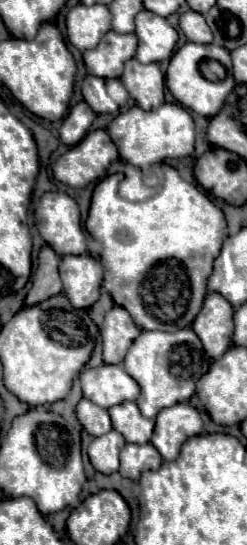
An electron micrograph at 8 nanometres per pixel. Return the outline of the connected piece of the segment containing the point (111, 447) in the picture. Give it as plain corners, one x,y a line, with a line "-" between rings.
111,430
99,438
93,438
89,444
89,460
97,472
113,474
119,468
119,452
125,446
123,436
117,430

